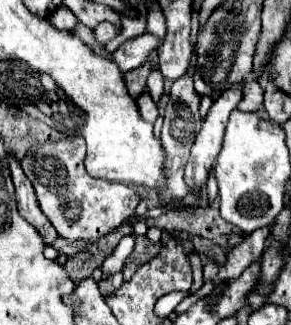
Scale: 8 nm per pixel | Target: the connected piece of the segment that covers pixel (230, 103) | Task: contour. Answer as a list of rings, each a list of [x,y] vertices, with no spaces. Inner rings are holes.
[[[236,84],[224,90],[224,94],[220,94],[220,98],[212,104],[208,116],[204,118],[202,130],[198,132],[194,140],[192,154],[186,164],[186,172],[184,172],[184,180],[188,188],[202,190],[206,186],[206,178],[222,148],[222,138],[224,138],[228,116],[240,104],[242,90],[244,90],[242,84]]]

